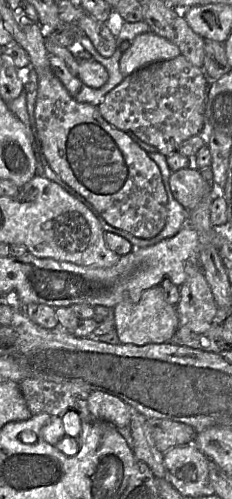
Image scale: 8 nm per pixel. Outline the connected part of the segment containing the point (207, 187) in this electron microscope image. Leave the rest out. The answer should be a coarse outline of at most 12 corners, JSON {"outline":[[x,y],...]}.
{"outline":[[194,166],[171,172],[174,198],[189,211],[212,190]]}

